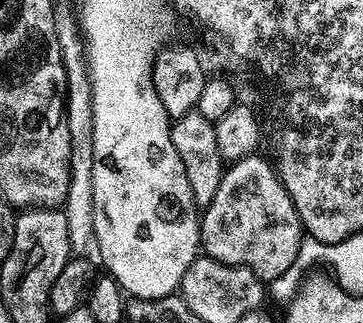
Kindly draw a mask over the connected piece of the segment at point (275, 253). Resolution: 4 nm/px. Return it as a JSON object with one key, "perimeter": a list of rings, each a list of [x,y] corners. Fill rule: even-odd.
{"perimeter":[[[261,155],[244,157],[226,168],[215,199],[200,214],[200,248],[224,265],[242,265],[263,283],[277,281],[297,261],[303,230],[301,220],[277,170]]]}

